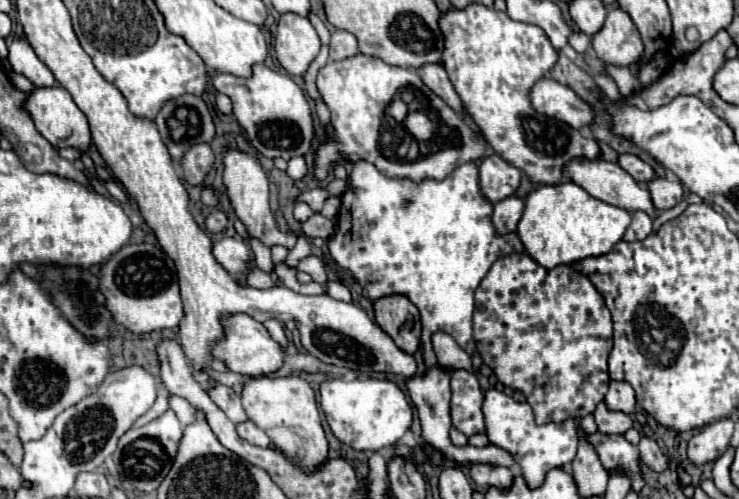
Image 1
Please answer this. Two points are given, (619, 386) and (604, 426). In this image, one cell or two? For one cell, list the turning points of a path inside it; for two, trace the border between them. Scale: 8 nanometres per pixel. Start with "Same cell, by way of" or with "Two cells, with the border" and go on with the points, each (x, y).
Two cells, with the border (604, 400), (606, 402), (606, 405), (612, 411), (619, 411), (633, 416)

